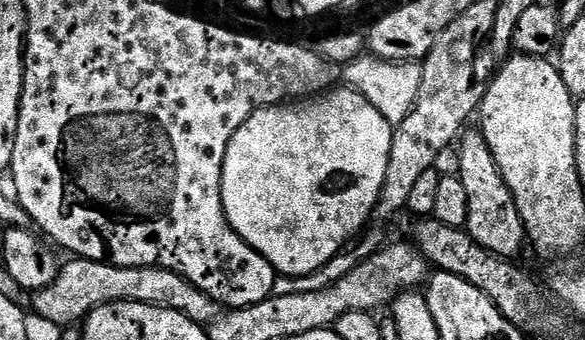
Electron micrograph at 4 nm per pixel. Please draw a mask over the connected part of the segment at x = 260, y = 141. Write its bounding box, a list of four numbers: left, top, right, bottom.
[221,85,393,276]

